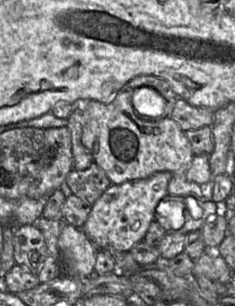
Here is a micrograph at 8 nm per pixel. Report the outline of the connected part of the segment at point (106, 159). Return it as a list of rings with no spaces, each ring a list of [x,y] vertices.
[[[124,87],[108,103],[90,100],[81,105],[86,114],[82,142],[91,151],[94,162],[114,185],[168,171],[172,174],[168,195],[211,200],[212,181],[209,186],[200,186],[186,178],[194,153],[185,132],[171,117],[147,115],[149,112],[139,108],[136,111],[133,97],[134,91]]]

